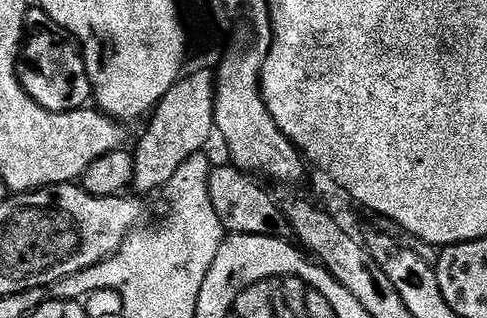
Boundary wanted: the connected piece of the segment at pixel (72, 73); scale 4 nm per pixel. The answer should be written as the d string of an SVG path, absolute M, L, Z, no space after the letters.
M54 25L46 26L32 39L30 36L29 46L25 51L28 63L27 68L22 68L21 82L29 97L33 97L33 101L37 101L37 105L41 105L46 111L82 111L93 99L82 50L68 32Z

